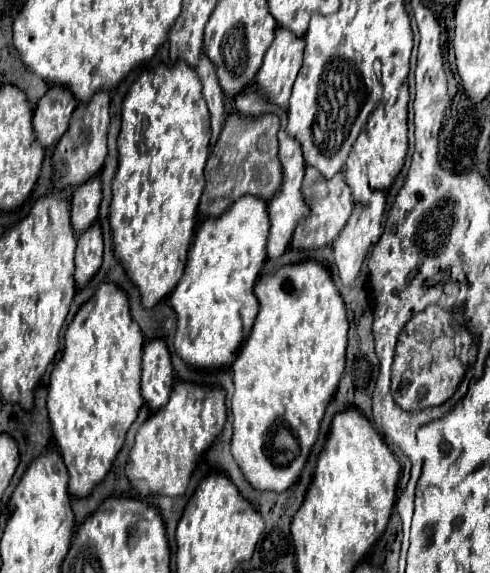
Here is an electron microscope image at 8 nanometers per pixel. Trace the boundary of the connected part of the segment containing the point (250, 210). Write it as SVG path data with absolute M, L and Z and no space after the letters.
M244 196L230 206L226 216L202 220L196 228L186 270L170 296L178 316L174 346L178 356L194 368L228 368L256 320L258 300L254 296L254 282L266 262L270 232L266 208L264 200Z

